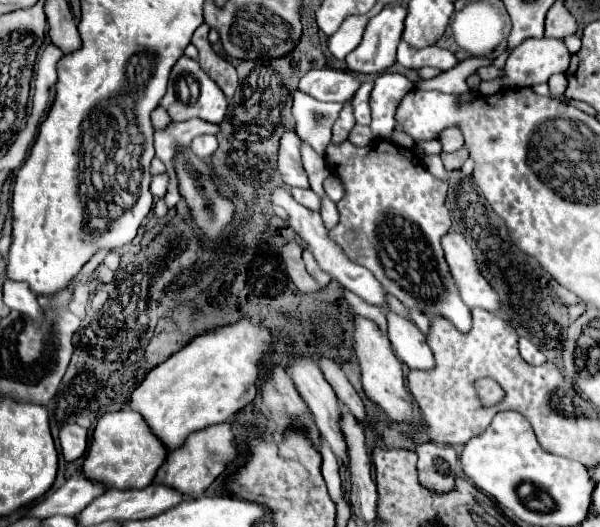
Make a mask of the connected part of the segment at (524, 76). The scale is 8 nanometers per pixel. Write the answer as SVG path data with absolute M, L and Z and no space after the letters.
M541 37L541 39L525 39L507 57L507 61L503 65L503 75L501 77L495 77L491 81L481 81L479 91L483 95L493 95L493 93L497 93L501 89L507 89L507 87L531 87L531 85L547 83L551 75L565 73L567 67L569 67L569 61L571 61L571 53L569 53L569 49L565 47L563 41L547 39L547 37Z

